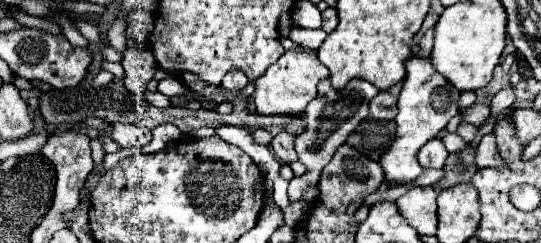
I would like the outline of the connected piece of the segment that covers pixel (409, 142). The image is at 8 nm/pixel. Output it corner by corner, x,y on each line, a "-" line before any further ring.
414,55
406,63
406,71
408,73
402,83
402,91
398,95
396,139
394,139
392,147
382,155
380,165
382,165
388,181
408,181
410,183
422,173
422,167
416,161
418,149
424,143
428,143
430,139
434,139
438,135
438,131
444,129
446,123
460,111
460,107
458,107
460,91
454,85
450,85
448,81
444,81
444,77
440,77
440,73
436,73
432,69
430,59
420,59
418,55

